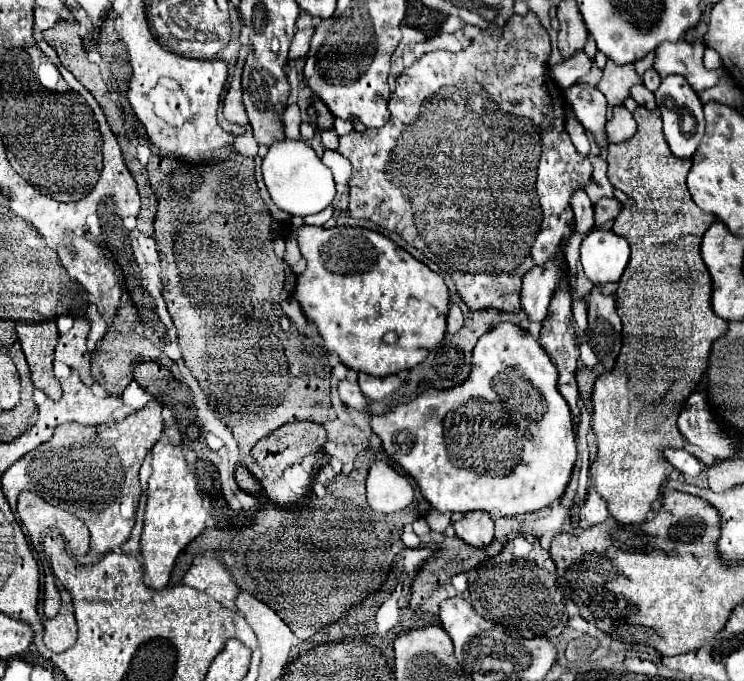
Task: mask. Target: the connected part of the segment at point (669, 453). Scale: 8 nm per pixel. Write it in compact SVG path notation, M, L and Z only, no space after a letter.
M666 449L664 455L686 477L698 477L700 471L702 471L700 461L692 453L688 453L688 451L682 451L682 449L680 451L678 449Z

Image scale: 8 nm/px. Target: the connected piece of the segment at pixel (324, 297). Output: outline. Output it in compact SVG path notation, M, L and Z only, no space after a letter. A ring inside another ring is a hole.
M302 225L298 229L298 247L300 247L300 253L306 259L308 267L306 267L306 271L298 279L294 297L302 305L306 317L316 325L316 329L322 335L326 347L336 351L338 357L342 359L342 363L348 365L350 369L364 371L364 373L370 373L374 377L386 377L390 373L408 371L408 369L416 367L418 363L422 363L426 359L426 355L444 339L444 335L446 335L446 317L448 317L448 307L450 307L450 291L448 291L444 279L438 273L434 273L432 269L428 269L424 263L414 259L408 251L398 247L394 241L384 237L382 233L376 233L376 231L370 231L370 229L364 229L364 227L332 227L332 229L324 229L324 227L314 227L314 225ZM390 331L394 331L398 335L396 343L384 343L382 337L386 333L390 333Z

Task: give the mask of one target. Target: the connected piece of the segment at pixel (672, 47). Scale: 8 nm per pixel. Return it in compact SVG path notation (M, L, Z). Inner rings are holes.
M684 39L676 43L666 41L656 49L654 67L660 73L660 77L668 77L668 75L686 77L690 87L700 93L716 85L716 81L719 81L724 72L723 69L704 69L702 53L704 53L702 41L694 41L694 43L688 43Z

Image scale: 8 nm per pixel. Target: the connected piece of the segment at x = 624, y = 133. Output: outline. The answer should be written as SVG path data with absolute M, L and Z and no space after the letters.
M614 107L614 117L606 123L608 143L620 143L636 133L636 123L626 107Z

